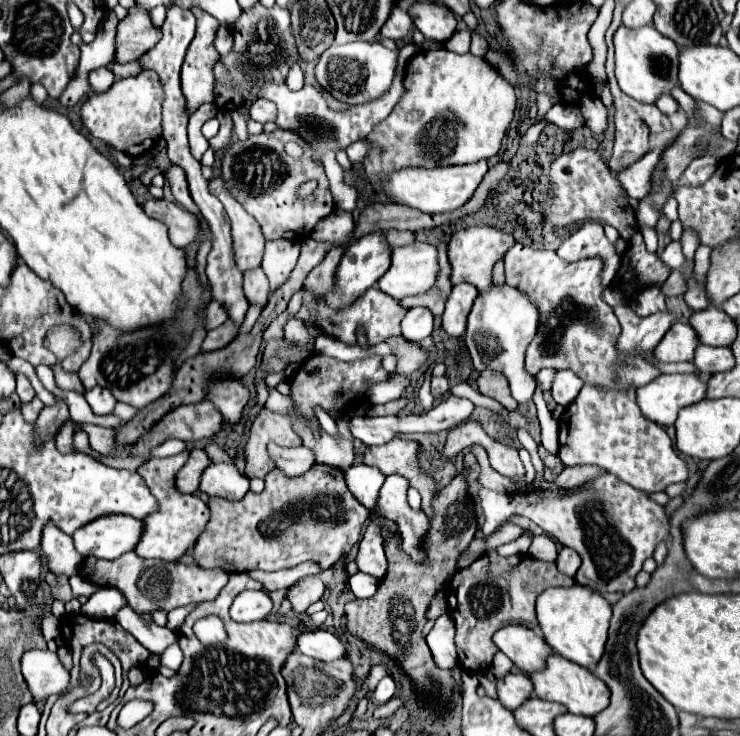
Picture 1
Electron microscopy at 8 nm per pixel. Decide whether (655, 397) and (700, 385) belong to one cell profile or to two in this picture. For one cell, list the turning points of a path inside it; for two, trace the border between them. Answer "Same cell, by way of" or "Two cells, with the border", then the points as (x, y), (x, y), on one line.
Same cell, by way of (655, 396)

